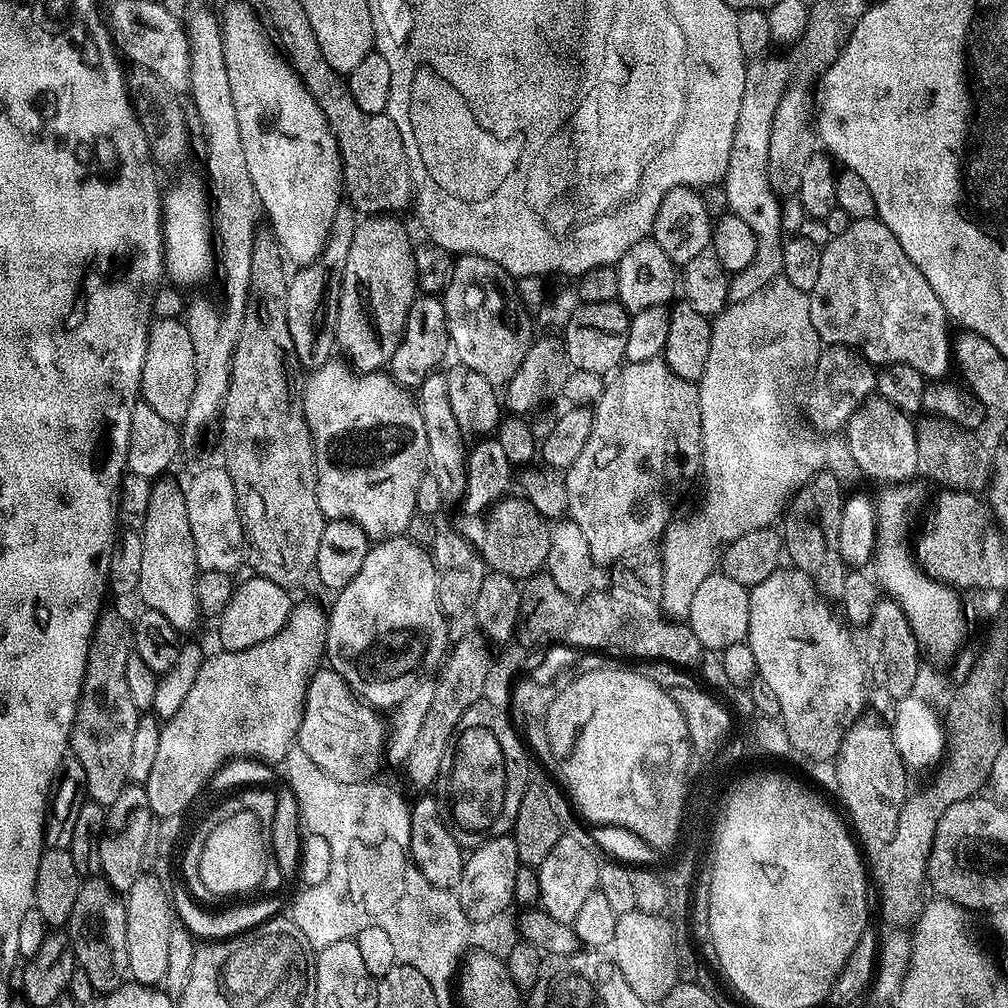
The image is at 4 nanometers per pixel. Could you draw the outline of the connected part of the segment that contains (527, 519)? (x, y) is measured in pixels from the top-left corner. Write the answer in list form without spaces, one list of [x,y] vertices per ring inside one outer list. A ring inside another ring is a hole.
[[[505,495],[488,508],[488,529],[484,532],[484,541],[478,544],[478,552],[491,571],[501,572],[517,582],[523,582],[529,576],[535,576],[548,563],[550,524],[529,500],[512,495]]]

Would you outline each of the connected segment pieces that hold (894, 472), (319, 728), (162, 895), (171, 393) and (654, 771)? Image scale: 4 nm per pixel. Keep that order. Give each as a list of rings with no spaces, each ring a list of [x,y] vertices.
[[[878,394],[870,395],[856,407],[844,425],[842,435],[848,439],[848,452],[853,462],[874,480],[906,482],[915,474],[916,468],[921,467],[913,417]]]
[[[324,666],[312,673],[300,723],[298,747],[338,782],[362,784],[373,779],[386,748],[386,728],[380,725],[377,709],[367,705],[337,672]]]
[[[138,875],[134,878],[134,884],[130,886],[130,890],[126,893],[124,909],[126,910],[126,954],[128,955],[128,971],[131,979],[138,984],[159,985],[166,974],[170,930],[174,927],[174,913],[169,889],[164,889],[163,882],[156,876]]]
[[[162,317],[147,325],[144,361],[141,364],[140,396],[161,418],[170,425],[179,425],[190,410],[190,398],[194,394],[196,367],[194,366],[194,342],[190,342],[190,330],[183,319]]]
[[[592,668],[581,676],[576,676],[564,689],[557,691],[552,701],[549,702],[548,711],[543,718],[544,732],[548,736],[550,750],[556,759],[555,771],[560,772],[576,808],[592,824],[608,824],[617,829],[620,823],[627,824],[627,829],[637,841],[643,836],[648,836],[648,846],[651,844],[667,844],[672,839],[676,828],[676,819],[679,816],[681,802],[681,771],[684,769],[684,757],[689,751],[684,745],[684,723],[680,713],[674,707],[674,700],[669,689],[650,682],[639,670],[632,672],[628,668]]]

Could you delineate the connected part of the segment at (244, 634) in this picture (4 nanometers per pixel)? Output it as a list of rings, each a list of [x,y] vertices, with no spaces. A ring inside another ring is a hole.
[[[253,574],[249,580],[237,583],[233,587],[229,601],[218,614],[220,620],[216,624],[216,636],[220,639],[219,647],[225,652],[246,650],[250,646],[258,646],[258,642],[266,642],[278,632],[292,612],[293,597],[288,597],[289,589],[270,578]]]

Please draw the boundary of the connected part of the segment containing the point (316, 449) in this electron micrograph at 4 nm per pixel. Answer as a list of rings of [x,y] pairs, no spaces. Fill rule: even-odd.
[[[328,360],[317,363],[311,369],[308,381],[304,384],[304,396],[302,392],[302,409],[304,422],[308,427],[308,434],[312,439],[312,462],[316,476],[316,497],[322,514],[328,520],[352,520],[373,541],[387,540],[389,536],[402,536],[407,533],[413,516],[417,515],[416,495],[418,494],[418,482],[426,475],[428,468],[428,447],[426,446],[426,426],[422,426],[422,414],[420,405],[417,404],[415,395],[404,385],[392,379],[391,375],[384,370],[365,372],[357,370],[351,363],[343,364],[340,360]]]

